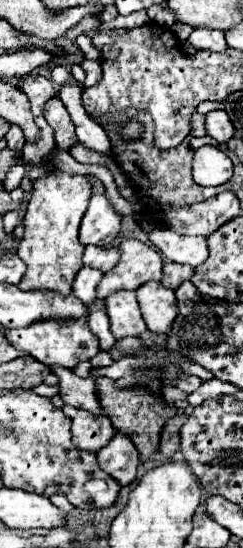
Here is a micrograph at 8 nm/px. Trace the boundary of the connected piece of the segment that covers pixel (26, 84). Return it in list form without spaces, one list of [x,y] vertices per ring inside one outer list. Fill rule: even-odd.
[[[25,76],[23,80],[19,80],[19,90],[23,94],[27,94],[29,102],[31,102],[31,112],[35,118],[43,118],[43,106],[49,98],[55,96],[55,86],[51,80],[43,78],[43,76]]]

